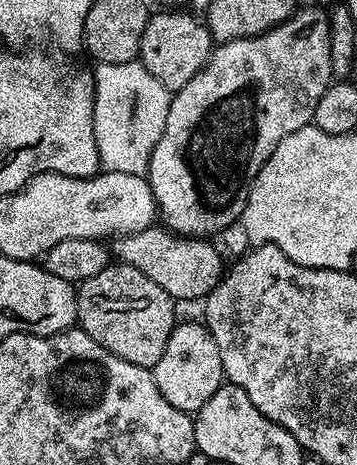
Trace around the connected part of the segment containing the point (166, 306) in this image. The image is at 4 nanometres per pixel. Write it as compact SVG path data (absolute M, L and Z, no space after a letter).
M111 263L104 267L104 271L100 271L100 275L92 275L81 282L76 292L77 324L82 330L96 339L100 347L112 351L112 355L153 370L160 355L164 355L164 347L168 347L168 335L172 335L176 324L176 302L168 295L168 291L164 291L164 287L156 287L148 275L142 274L134 266Z

